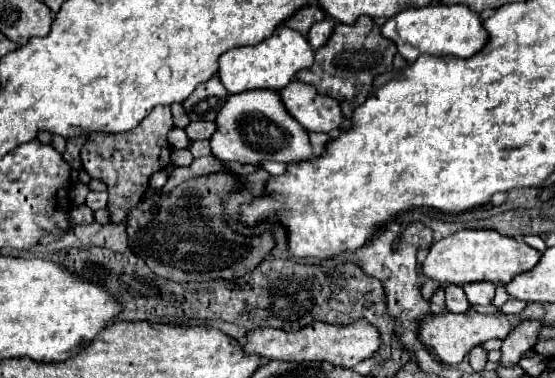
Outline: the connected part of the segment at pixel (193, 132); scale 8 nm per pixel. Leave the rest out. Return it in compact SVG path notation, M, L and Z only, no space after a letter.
M191 122L185 128L185 132L191 140L205 140L215 132L215 124L211 124L211 122Z

